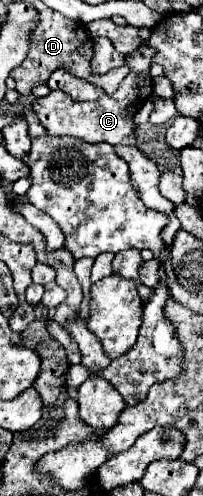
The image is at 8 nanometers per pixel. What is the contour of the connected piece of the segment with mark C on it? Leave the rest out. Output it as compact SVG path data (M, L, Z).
M141 46L139 52L133 52L127 56L127 66L129 66L129 74L127 78L121 82L119 90L113 96L103 96L97 102L75 102L69 94L61 92L61 90L53 90L49 96L45 98L37 98L33 102L33 112L37 114L39 122L45 126L49 136L75 136L81 138L85 142L97 144L97 142L107 142L113 146L137 146L135 134L133 134L133 116L137 112L139 100L143 102L145 96L149 96L153 92L151 86L151 74L149 74L149 66L151 66L151 58L153 58L153 48L149 46Z

